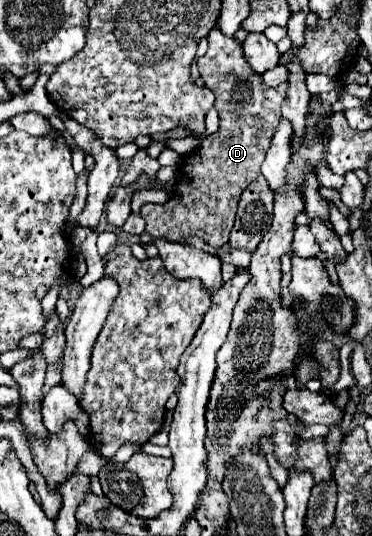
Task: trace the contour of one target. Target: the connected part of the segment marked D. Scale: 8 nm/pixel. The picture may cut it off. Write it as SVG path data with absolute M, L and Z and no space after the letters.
M212 29L208 35L210 49L198 59L200 77L216 95L216 111L220 115L220 127L214 135L204 135L202 141L182 157L176 165L176 181L170 189L164 205L146 203L142 207L142 219L146 221L146 233L168 241L178 241L188 235L202 237L214 249L228 243L230 229L234 225L236 207L242 191L260 177L260 165L264 153L280 121L280 105L286 97L286 83L270 89L264 85L242 55L242 43L226 37L220 29Z

